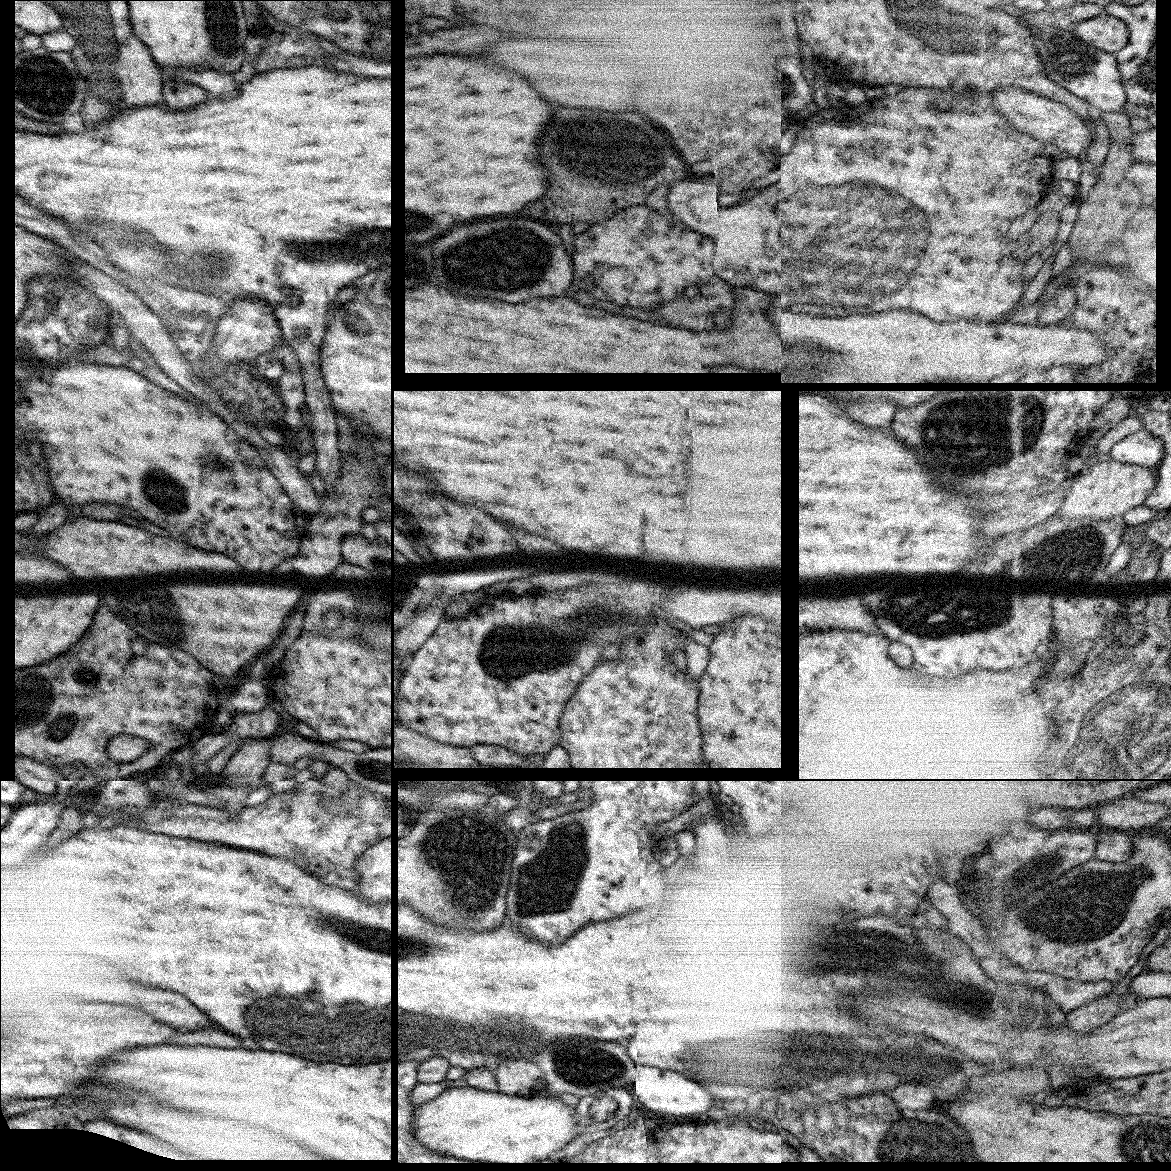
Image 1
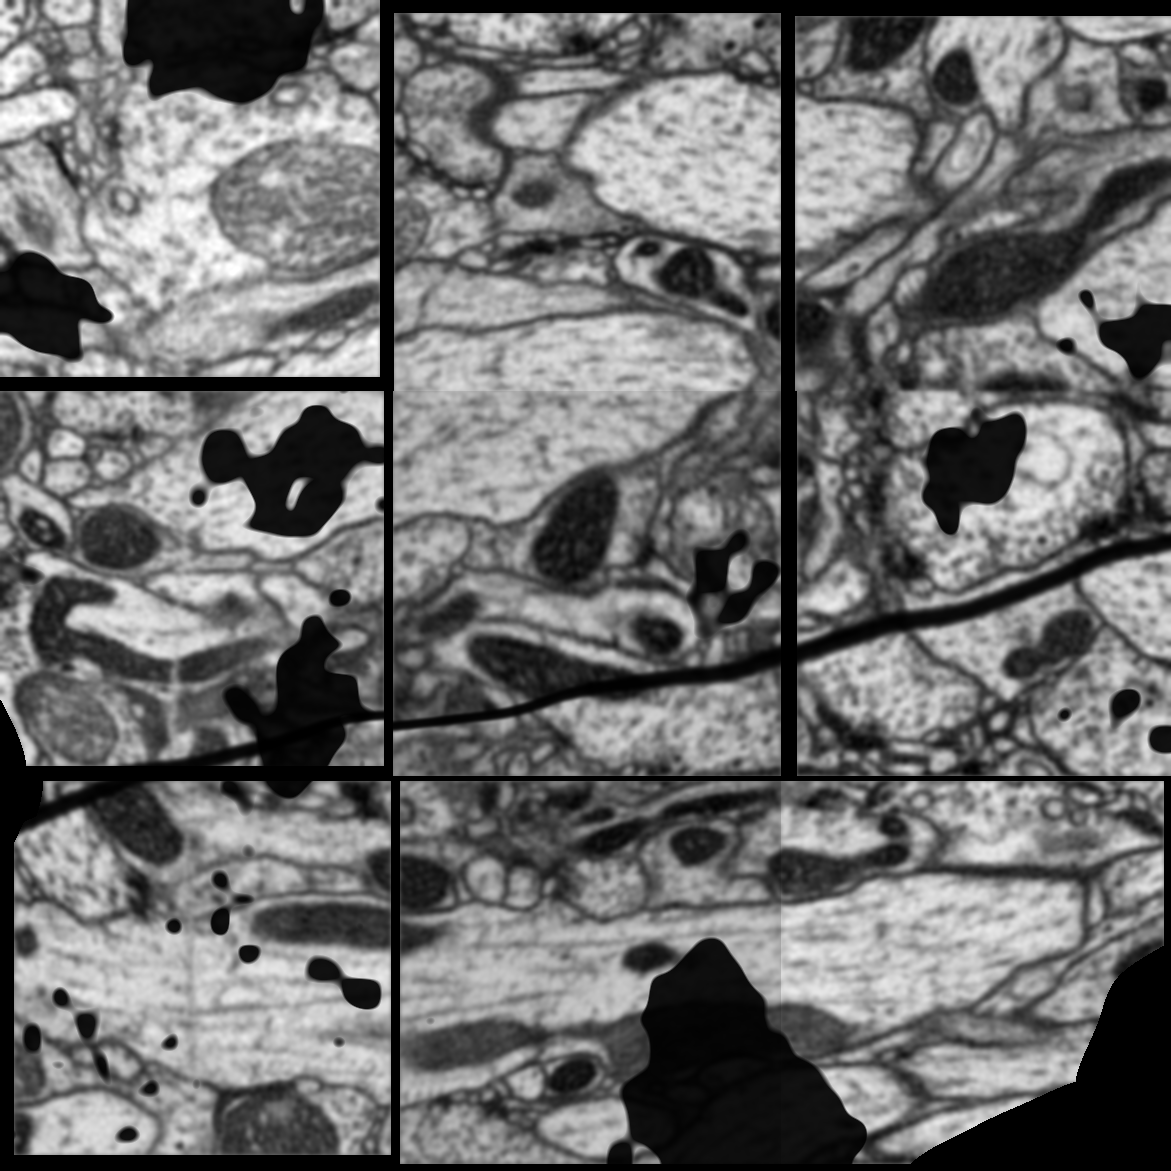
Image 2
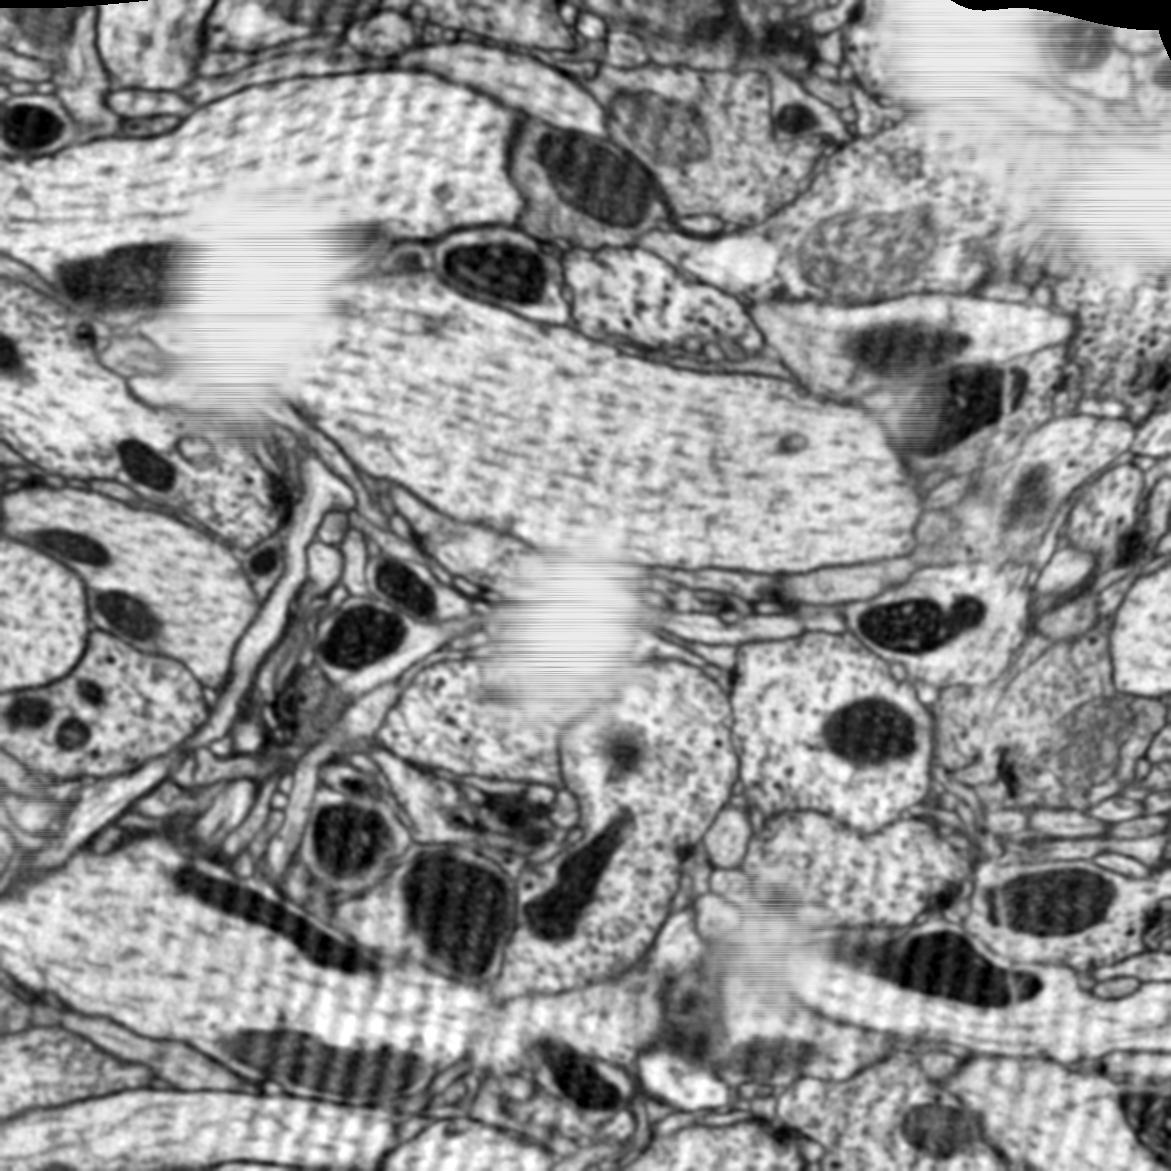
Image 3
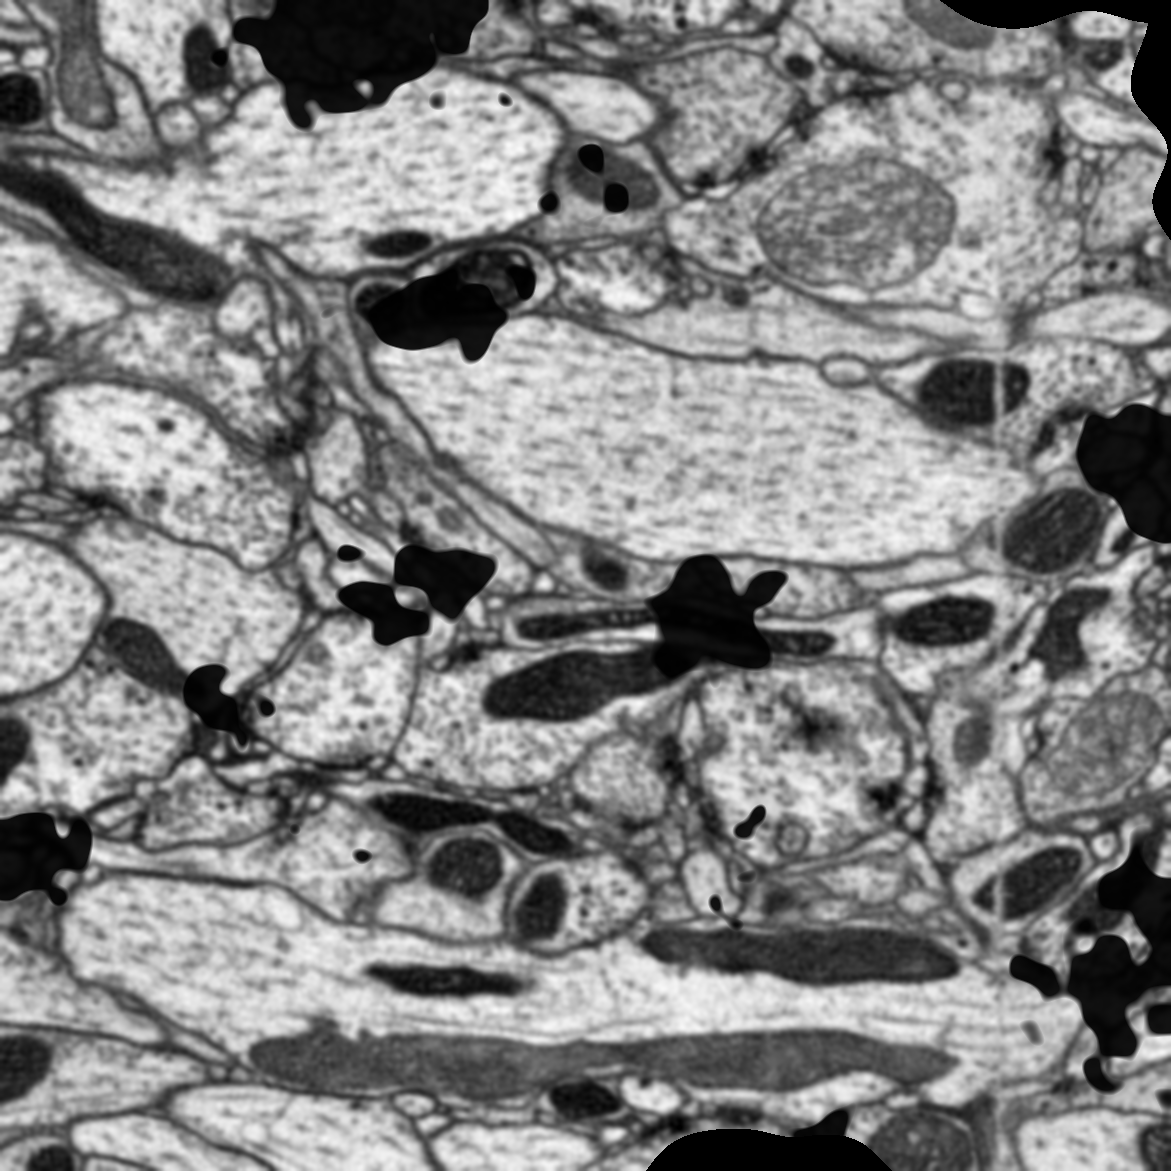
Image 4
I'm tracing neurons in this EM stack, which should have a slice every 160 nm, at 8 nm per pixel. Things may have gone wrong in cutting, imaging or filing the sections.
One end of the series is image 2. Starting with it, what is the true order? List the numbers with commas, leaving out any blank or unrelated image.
2, 4, 1, 3

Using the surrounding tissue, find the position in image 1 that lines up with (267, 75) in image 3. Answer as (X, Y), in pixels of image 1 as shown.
(286, 62)

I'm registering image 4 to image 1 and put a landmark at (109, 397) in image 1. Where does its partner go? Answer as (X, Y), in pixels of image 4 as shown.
(94, 401)

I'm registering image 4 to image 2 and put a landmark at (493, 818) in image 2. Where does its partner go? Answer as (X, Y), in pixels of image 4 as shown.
(702, 829)

